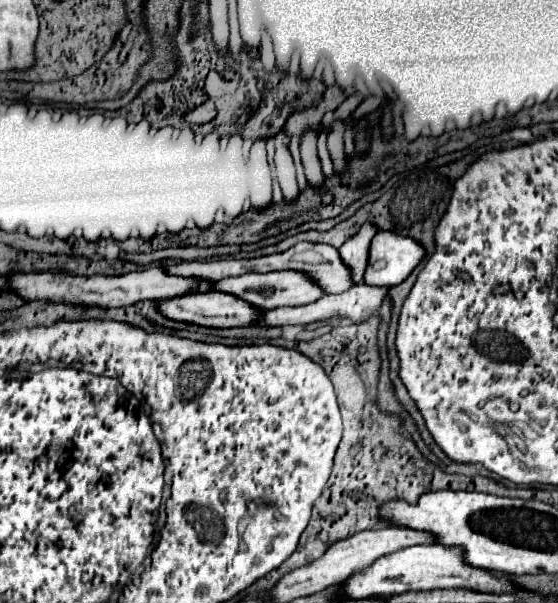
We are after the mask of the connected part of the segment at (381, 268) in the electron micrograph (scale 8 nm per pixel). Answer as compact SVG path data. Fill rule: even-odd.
M379 232L369 244L369 262L363 282L369 286L401 284L421 262L425 250L411 238Z

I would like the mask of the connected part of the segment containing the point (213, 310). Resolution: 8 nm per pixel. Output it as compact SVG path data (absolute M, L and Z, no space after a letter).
M187 292L183 296L175 296L169 300L159 300L157 312L163 314L169 320L175 322L187 322L197 324L203 328L233 328L233 326L251 326L253 320L261 314L251 304L245 304L243 300L235 296L227 296L223 292Z

